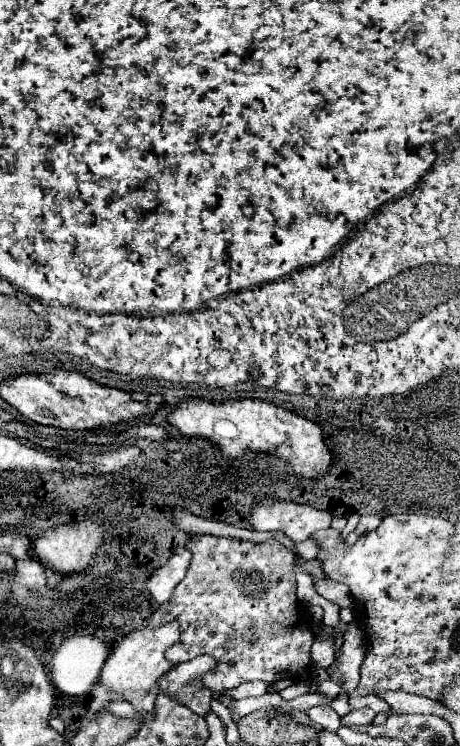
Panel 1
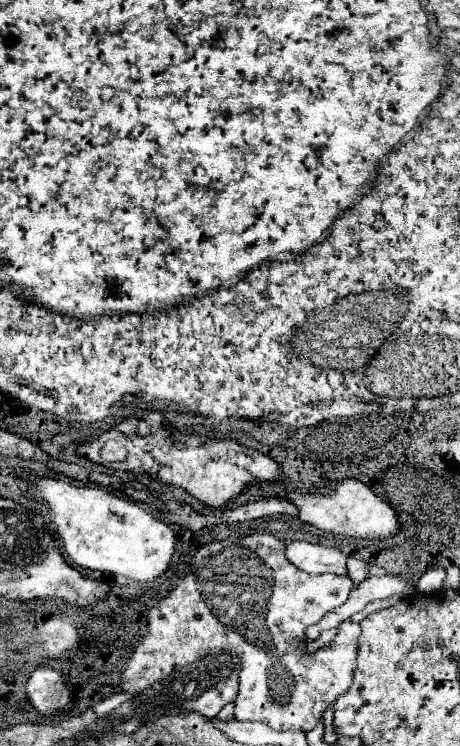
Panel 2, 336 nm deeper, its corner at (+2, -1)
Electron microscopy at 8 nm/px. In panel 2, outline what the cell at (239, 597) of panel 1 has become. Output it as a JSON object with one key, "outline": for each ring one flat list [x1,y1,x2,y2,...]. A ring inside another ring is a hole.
{"outline":[[251,534,251,536,243,536,243,538,235,538,235,540,225,540,225,542,209,542,205,546,201,546,197,550,197,554,193,556,193,562,191,562,191,570,189,574,183,578,183,582,171,590,163,600,159,600,155,606,149,608,147,612,147,620,149,620,149,632,137,642,135,646,135,652,131,654,125,670,121,672,121,690,131,694,141,694,143,690,151,688,153,684,159,684,163,680,167,680,175,670,183,668,185,664,191,664,203,656,209,656,209,654,221,654,221,652,227,652,235,658,241,660,241,672,239,672,239,682,241,682,241,692,235,701,234,715,237,720,249,720,249,722,261,722,261,724,267,724,271,730,311,730,315,728,317,720,323,716,323,712,335,702,335,698,343,692,347,692,347,688,351,686,353,682,353,674,355,674,355,658,357,658,358,650,358,637,361,633,360,625,349,619,342,622,337,629,338,635,333,639,333,642,327,648,323,648,315,652,315,654,309,654,307,652,307,638,305,638,305,628,319,622,323,618,323,614,327,614,329,610,337,608,339,604,345,604,349,592,351,592,351,586,353,586,353,580,347,576,335,576,335,574,307,574,299,568,295,568,287,558,285,558,285,548,283,548,283,540,271,536,271,534]]}

